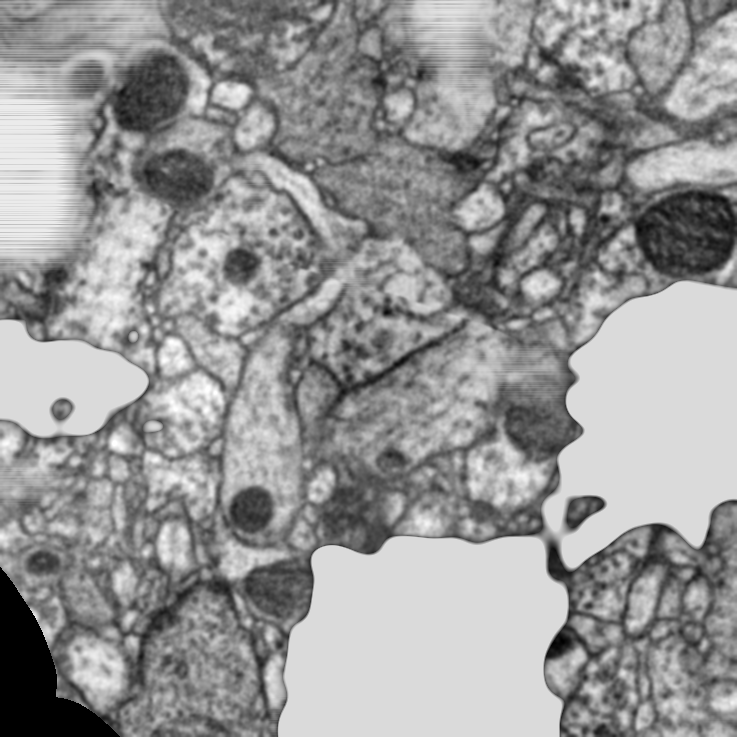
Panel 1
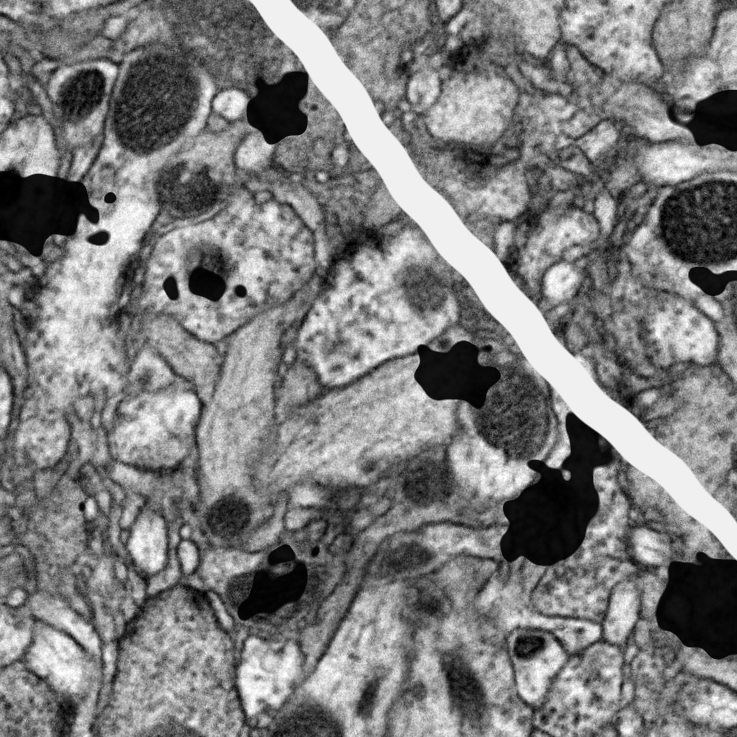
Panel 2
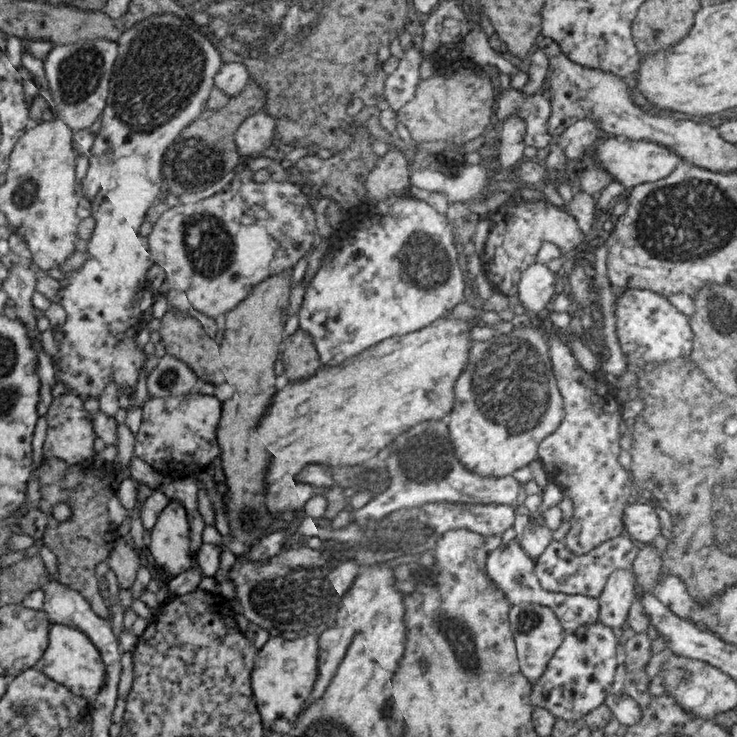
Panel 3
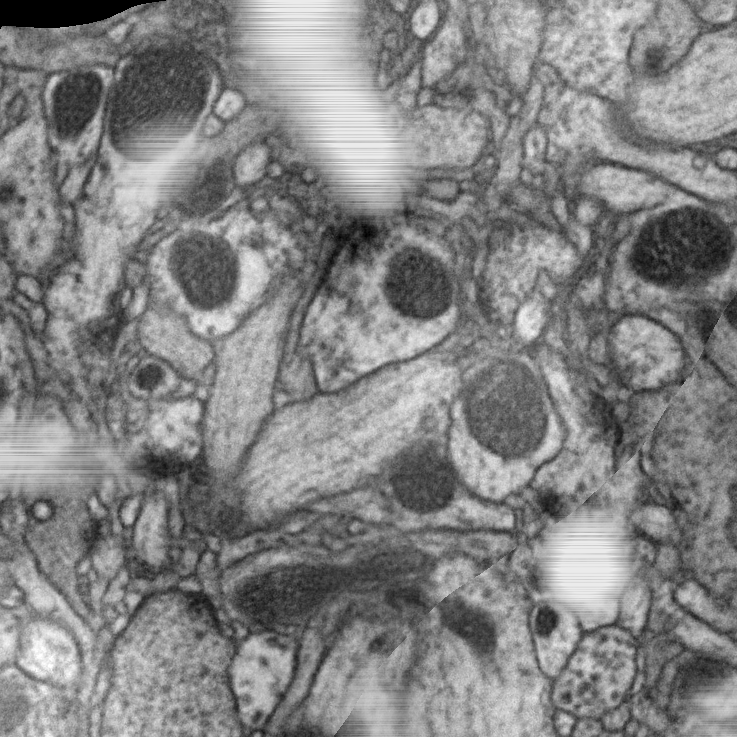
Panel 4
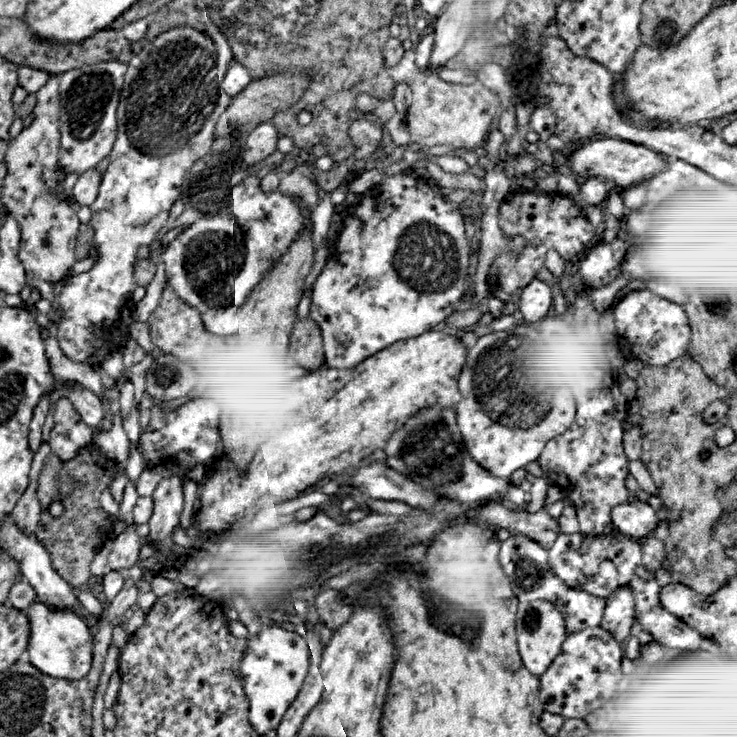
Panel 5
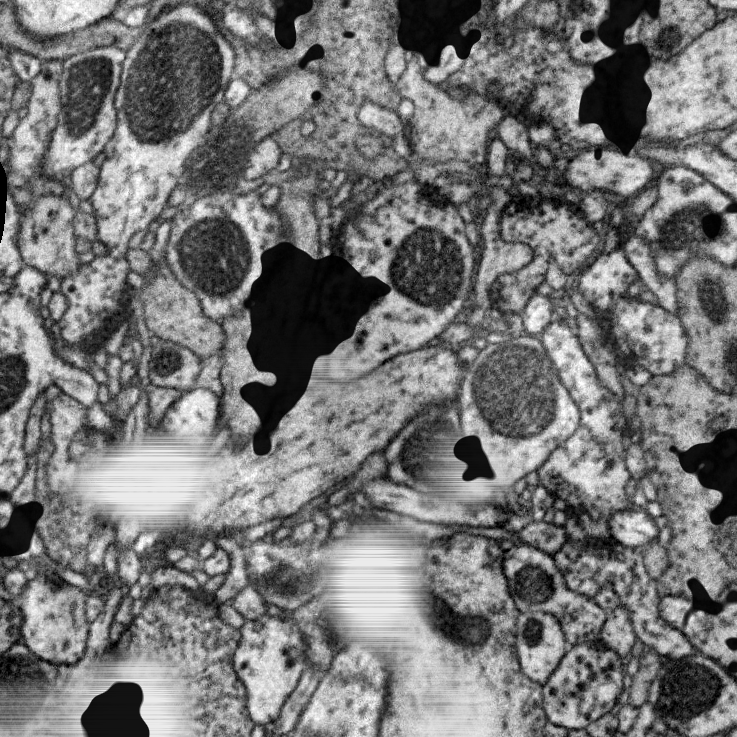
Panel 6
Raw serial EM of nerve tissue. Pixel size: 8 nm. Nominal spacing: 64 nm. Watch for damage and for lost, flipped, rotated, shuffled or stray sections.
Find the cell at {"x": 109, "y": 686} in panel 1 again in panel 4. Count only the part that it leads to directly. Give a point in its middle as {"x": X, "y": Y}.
{"x": 50, "y": 653}

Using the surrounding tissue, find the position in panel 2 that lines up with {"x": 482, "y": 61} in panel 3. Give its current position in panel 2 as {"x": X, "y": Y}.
{"x": 504, "y": 63}

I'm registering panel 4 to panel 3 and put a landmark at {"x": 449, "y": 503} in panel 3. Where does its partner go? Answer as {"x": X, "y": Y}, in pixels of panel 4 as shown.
{"x": 446, "y": 530}

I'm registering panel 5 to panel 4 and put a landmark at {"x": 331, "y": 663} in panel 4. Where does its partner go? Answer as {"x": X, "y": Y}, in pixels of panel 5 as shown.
{"x": 339, "y": 638}

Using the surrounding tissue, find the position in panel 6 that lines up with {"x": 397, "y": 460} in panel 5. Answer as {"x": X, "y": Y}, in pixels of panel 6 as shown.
{"x": 400, "y": 472}

